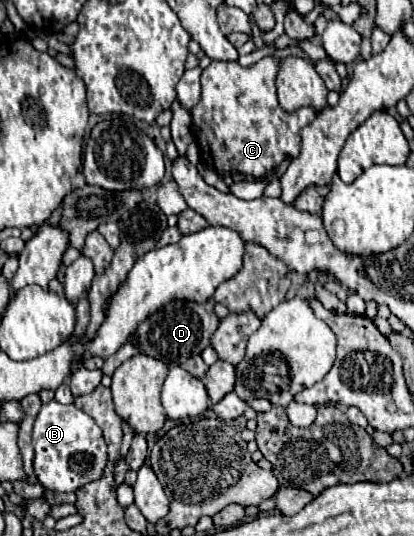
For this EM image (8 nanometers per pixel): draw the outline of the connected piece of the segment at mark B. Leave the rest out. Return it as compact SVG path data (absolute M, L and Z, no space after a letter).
M58 401L44 403L36 417L32 439L36 451L34 471L46 489L74 493L78 487L102 477L106 467L106 443L100 427L82 409L74 405L62 405Z

